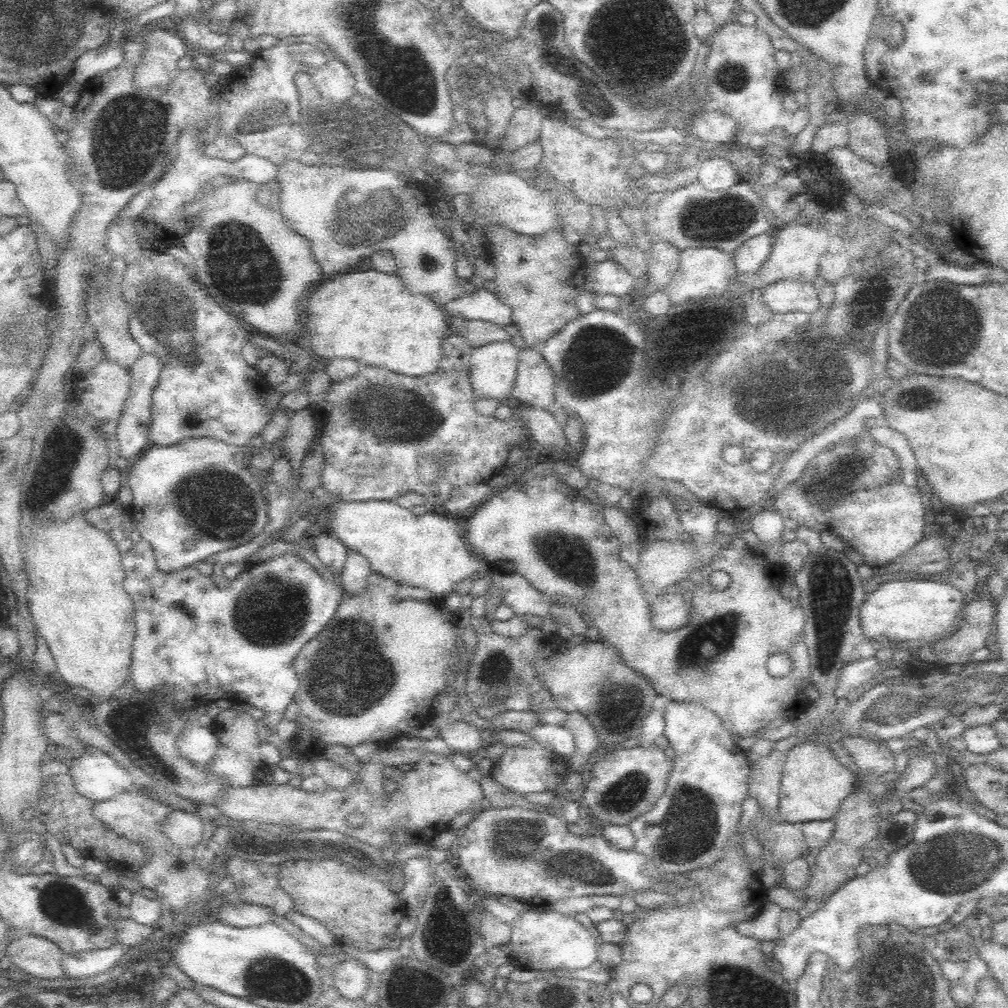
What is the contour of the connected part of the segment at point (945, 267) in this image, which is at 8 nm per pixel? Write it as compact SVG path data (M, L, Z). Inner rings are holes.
M938 264L930 266L926 272L926 280L946 280L954 284L964 284L964 286L982 286L990 280L994 280L998 272L988 268L988 264L982 266L970 266L970 268L960 268L954 264Z

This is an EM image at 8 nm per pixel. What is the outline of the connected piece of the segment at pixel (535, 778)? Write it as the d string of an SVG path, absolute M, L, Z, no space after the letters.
M532 742L528 746L508 748L506 754L492 766L490 778L502 784L506 790L510 790L514 796L532 796L546 790L552 792L568 778L568 774L570 774L570 768L564 758L560 758L556 752L548 748L542 748L538 742Z

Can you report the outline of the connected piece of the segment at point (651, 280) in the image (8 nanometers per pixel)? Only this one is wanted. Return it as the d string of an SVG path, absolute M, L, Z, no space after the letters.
M660 242L652 244L652 250L648 252L648 284L656 284L656 290L664 290L672 280L674 274L680 268L680 252L676 246Z

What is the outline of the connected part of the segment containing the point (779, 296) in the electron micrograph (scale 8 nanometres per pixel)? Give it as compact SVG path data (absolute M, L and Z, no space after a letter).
M780 280L764 288L764 304L774 314L786 312L804 312L808 316L822 314L818 300L818 284L798 282L798 280Z

